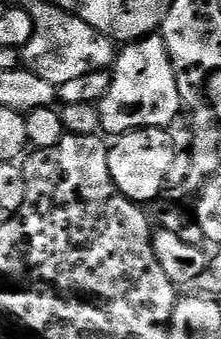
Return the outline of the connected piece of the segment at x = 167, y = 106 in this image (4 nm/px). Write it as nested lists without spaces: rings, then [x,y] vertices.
[[[154,32],[120,47],[111,67],[111,88],[101,97],[101,130],[120,136],[132,130],[172,127],[177,113],[182,113],[179,88],[171,68],[169,53],[160,33]]]

